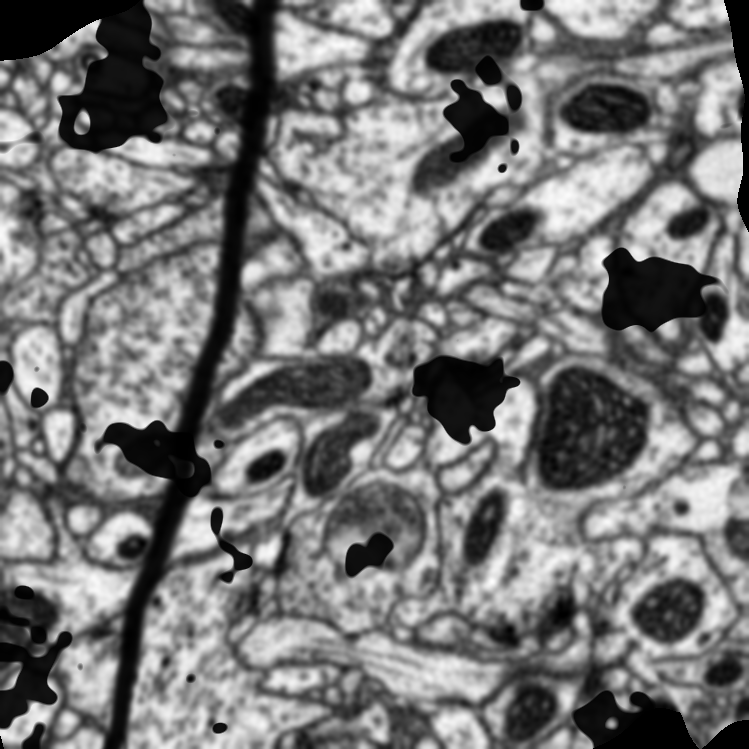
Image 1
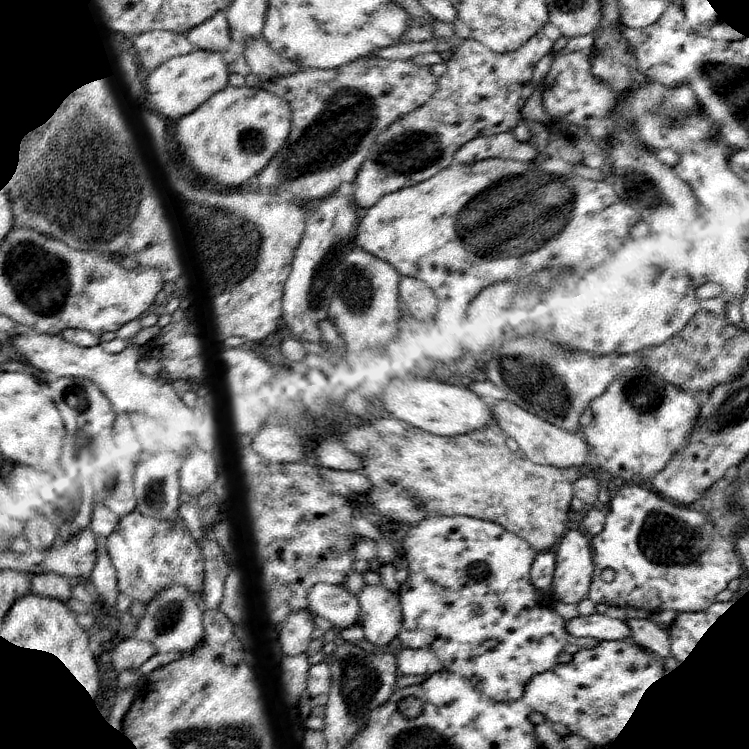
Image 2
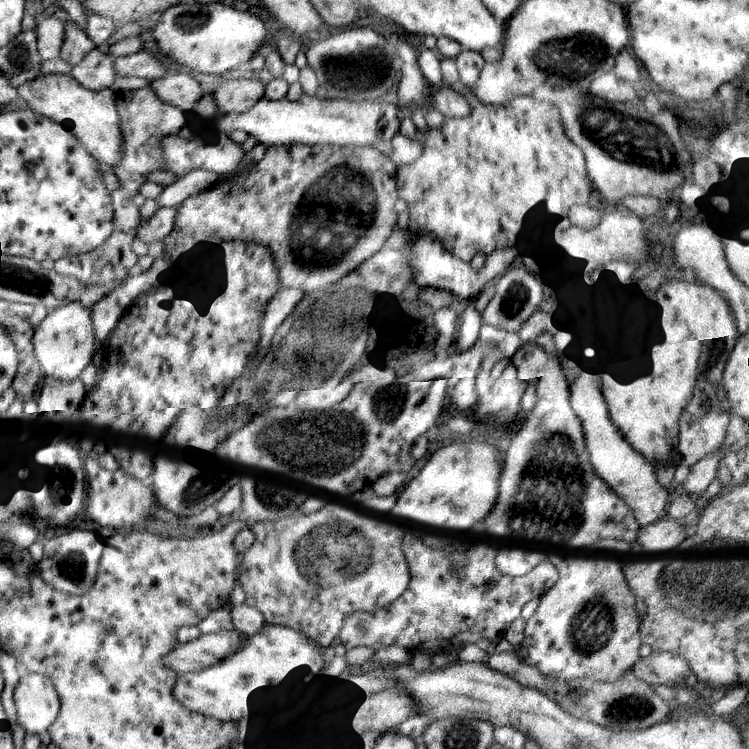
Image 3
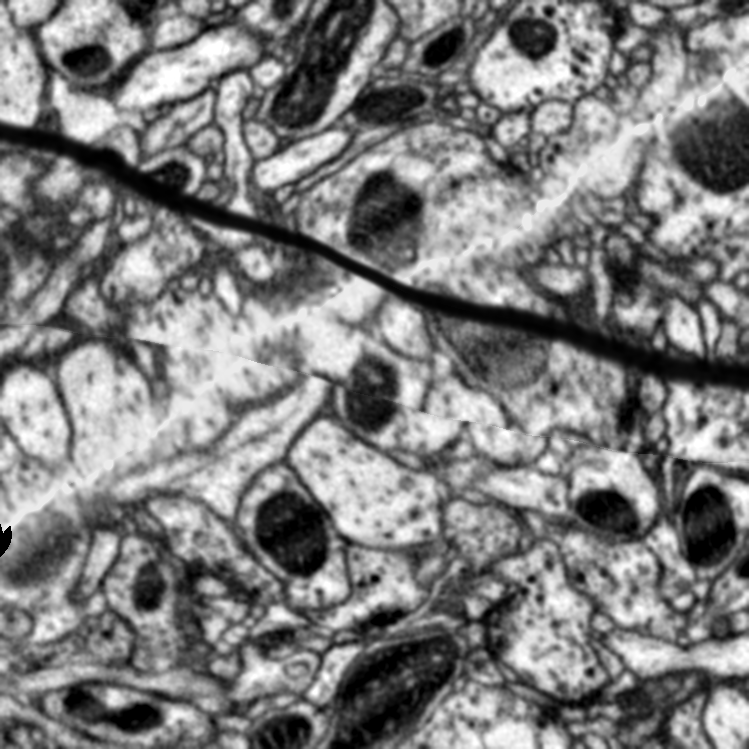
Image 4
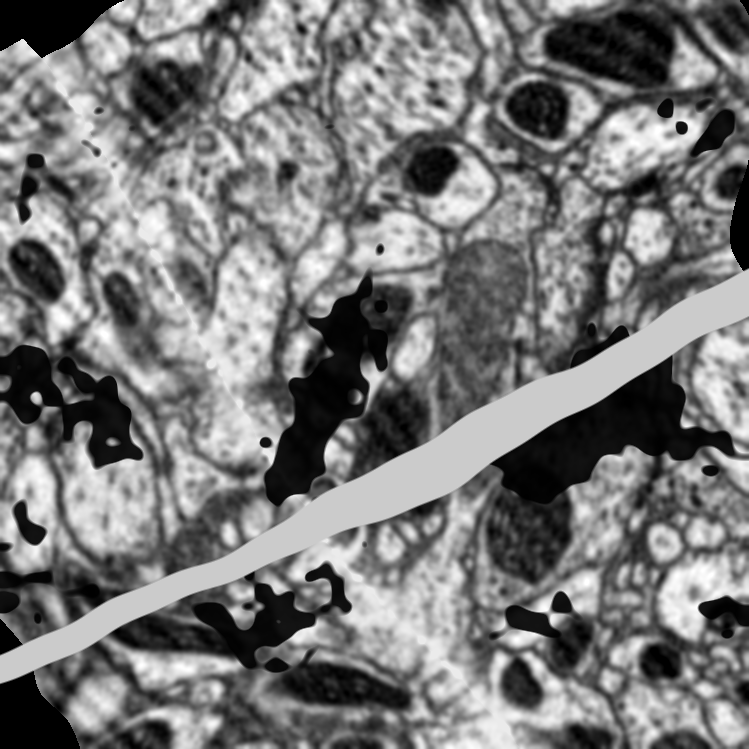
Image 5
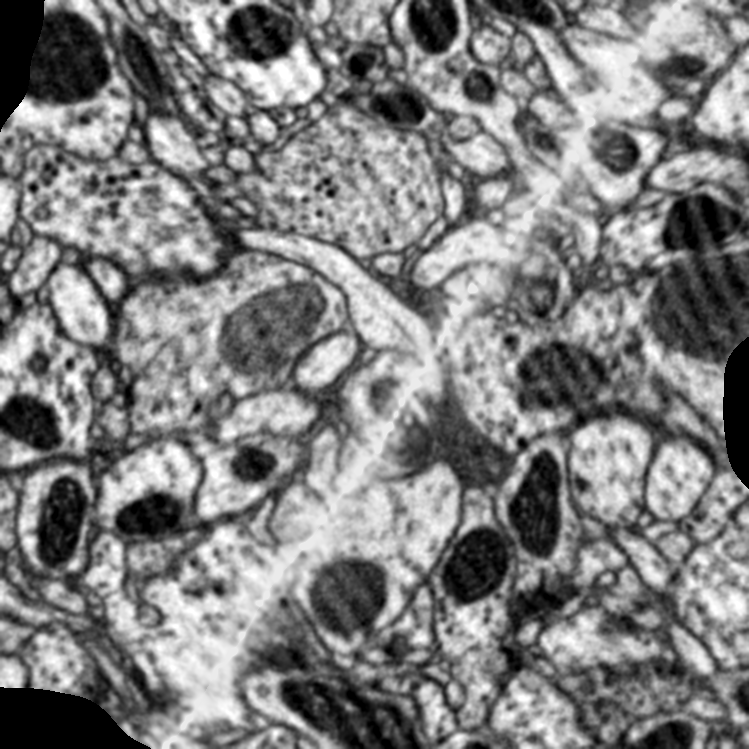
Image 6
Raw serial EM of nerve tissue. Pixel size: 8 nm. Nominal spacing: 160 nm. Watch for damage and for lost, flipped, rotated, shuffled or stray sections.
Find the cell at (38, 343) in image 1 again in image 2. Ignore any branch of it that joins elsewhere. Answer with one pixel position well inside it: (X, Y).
(575, 563)

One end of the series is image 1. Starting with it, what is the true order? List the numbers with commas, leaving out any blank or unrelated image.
1, 3, 5, 4, 6, 2

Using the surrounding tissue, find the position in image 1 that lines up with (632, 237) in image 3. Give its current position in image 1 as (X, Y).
(581, 191)

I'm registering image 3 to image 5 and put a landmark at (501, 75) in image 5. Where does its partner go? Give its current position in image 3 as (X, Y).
(56, 570)

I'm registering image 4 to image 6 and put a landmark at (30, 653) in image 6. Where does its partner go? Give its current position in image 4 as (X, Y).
(713, 694)

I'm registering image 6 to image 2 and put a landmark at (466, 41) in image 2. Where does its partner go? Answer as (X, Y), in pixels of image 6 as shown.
(529, 669)

